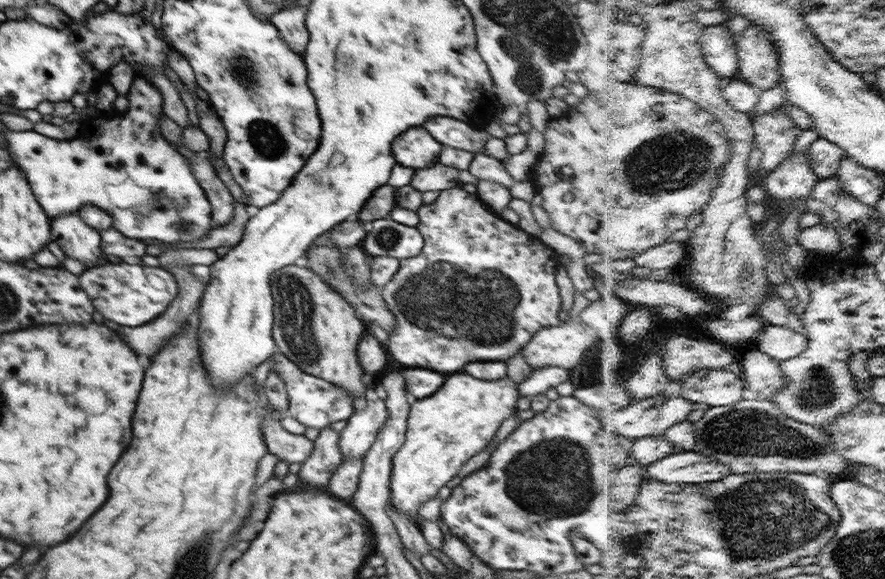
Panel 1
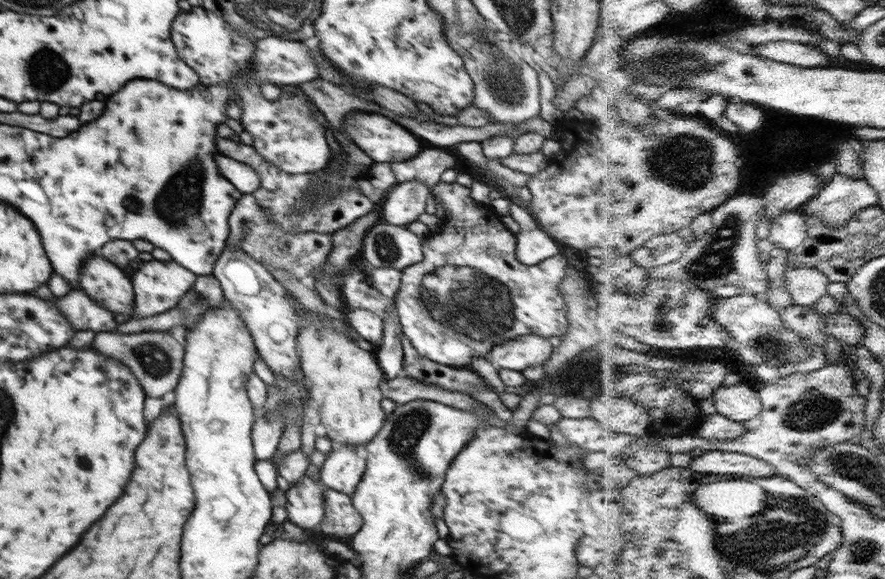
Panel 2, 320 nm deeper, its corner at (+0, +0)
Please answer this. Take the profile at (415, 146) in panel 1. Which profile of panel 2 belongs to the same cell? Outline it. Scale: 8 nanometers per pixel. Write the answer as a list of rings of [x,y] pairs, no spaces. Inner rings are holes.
[[[349,111],[344,115],[342,128],[352,138],[352,142],[376,162],[402,162],[414,158],[422,148],[422,142],[416,140],[414,134],[410,134],[403,126],[385,115],[380,116],[380,113],[362,114],[362,111]]]

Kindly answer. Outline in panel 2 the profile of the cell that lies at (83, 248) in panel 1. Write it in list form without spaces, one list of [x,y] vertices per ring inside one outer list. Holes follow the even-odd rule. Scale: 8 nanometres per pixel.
[[[89,256],[81,268],[81,288],[102,308],[128,318],[134,312],[134,290],[126,273],[101,256]]]

